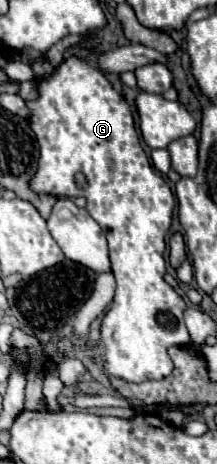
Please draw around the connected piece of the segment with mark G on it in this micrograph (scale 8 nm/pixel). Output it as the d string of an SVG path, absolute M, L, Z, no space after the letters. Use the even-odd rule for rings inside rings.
M67 58L49 78L37 82L39 100L27 102L31 108L31 128L39 140L41 156L39 168L31 180L35 192L53 194L57 198L87 198L87 210L91 218L101 226L109 242L111 272L117 280L117 292L111 308L101 322L101 344L103 344L103 370L107 376L121 378L125 382L161 380L171 374L173 362L167 354L169 346L189 344L189 334L183 322L183 310L187 308L183 298L163 280L165 274L165 234L173 222L175 198L161 178L147 154L141 148L129 104L109 84L107 76L79 58ZM75 174L83 174L87 184L77 186Z

